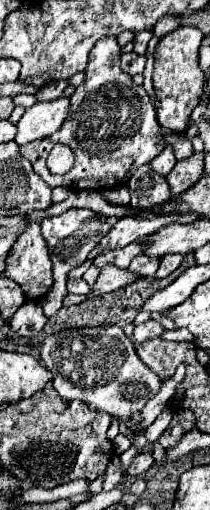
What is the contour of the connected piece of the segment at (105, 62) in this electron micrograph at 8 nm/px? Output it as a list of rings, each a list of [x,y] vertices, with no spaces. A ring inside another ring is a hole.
[[[117,38],[99,40],[89,54],[83,84],[69,98],[69,116],[63,122],[61,130],[45,140],[35,140],[21,146],[21,154],[33,164],[35,174],[39,174],[47,182],[47,186],[97,192],[99,188],[123,186],[139,166],[149,164],[165,148],[157,112],[147,92],[143,90],[143,86],[135,86],[131,76],[119,68],[119,56],[121,48],[117,44]],[[59,142],[71,146],[75,152],[75,164],[65,176],[49,174],[45,166],[47,154]]]

